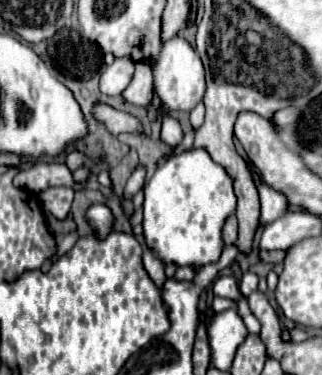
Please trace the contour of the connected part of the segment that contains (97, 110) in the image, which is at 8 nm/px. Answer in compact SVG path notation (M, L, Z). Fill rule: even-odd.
M95 104L91 108L91 114L97 122L101 122L113 136L117 136L119 132L139 132L141 134L141 124L135 122L131 124L131 120L137 120L133 118L131 114L127 112L119 112L115 108L111 108L109 104Z

